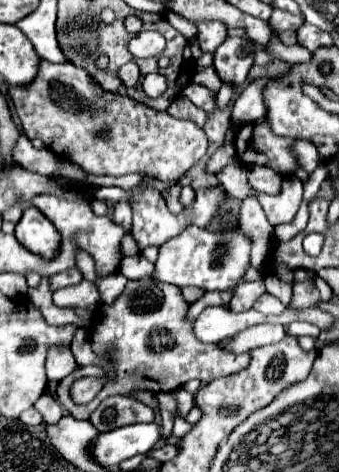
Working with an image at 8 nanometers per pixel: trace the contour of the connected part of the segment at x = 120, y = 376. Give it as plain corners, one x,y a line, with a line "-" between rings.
141,279
129,281
125,285
125,291
117,297
113,305
105,305
97,293
97,287
89,281
81,281
73,287
63,287
53,293
53,303
57,307
85,307
93,311
95,315
95,333
89,333
91,349
95,355
105,359
105,349
115,349
113,355
113,369
115,377
105,383
103,391
87,405
75,405
69,397
69,387
79,377
103,377
105,373
101,367
91,365
79,365
71,375
67,375
59,387
57,387
57,399
61,405
77,419
89,419
89,415
97,409
97,405
111,397
111,395
123,395
131,397
137,391
147,393
169,393
177,391
181,385
185,385
191,379
199,379
203,383
209,383
219,377
229,377
233,373
243,371
251,355
235,355
229,351
219,349
217,343
201,343
193,335
193,319
187,319
189,303
185,303
181,289
177,285

